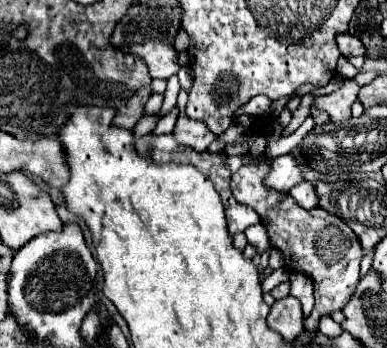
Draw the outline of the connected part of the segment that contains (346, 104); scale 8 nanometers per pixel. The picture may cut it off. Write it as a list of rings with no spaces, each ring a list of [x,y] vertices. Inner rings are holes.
[[[347,79],[339,91],[335,91],[335,93],[331,93],[331,95],[317,97],[317,99],[311,103],[311,107],[313,107],[313,109],[327,111],[333,123],[343,121],[345,117],[351,115],[351,105],[353,105],[353,101],[357,99],[360,89],[361,85],[358,85],[352,79]]]

